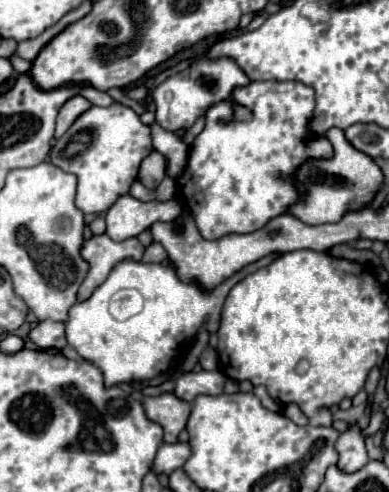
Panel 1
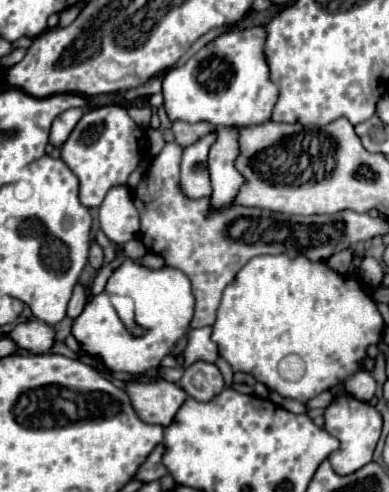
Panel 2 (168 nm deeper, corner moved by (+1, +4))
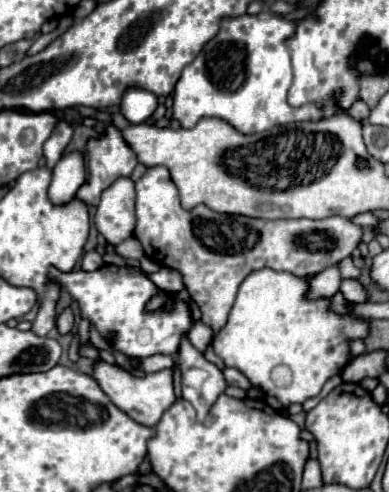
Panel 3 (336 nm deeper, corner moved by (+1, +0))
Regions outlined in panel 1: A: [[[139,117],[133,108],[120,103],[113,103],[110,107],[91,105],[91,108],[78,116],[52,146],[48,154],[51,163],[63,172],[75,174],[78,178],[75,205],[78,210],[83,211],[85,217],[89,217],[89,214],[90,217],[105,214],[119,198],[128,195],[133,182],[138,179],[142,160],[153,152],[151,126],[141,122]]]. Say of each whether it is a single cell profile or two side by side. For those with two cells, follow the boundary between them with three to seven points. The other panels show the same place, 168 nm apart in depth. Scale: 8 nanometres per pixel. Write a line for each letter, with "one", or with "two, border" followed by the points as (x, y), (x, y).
A: one

